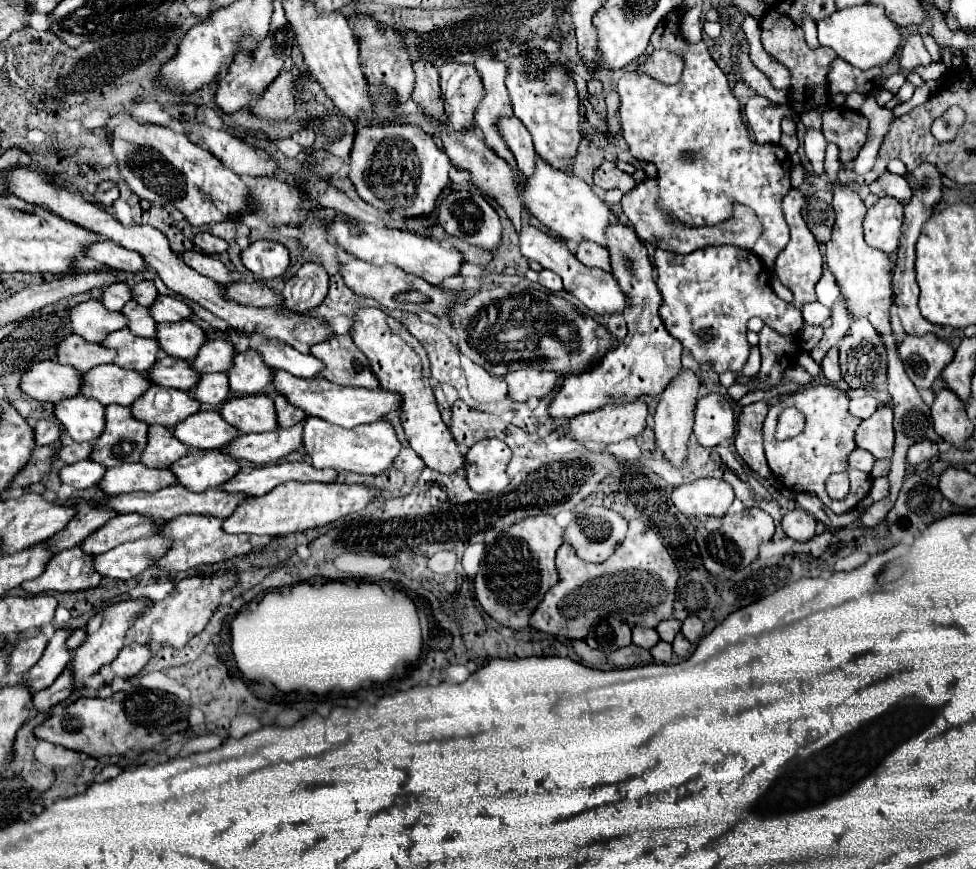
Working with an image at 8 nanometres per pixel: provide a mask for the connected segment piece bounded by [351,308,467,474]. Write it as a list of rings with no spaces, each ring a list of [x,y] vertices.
[[[357,308],[353,314],[353,328],[351,338],[355,346],[367,356],[371,370],[377,374],[381,386],[385,390],[397,392],[403,398],[401,406],[401,422],[409,440],[409,446],[421,456],[421,460],[441,474],[453,474],[467,466],[465,454],[459,450],[453,434],[449,432],[447,424],[441,420],[441,414],[437,410],[437,402],[433,396],[433,388],[429,384],[429,378],[423,370],[421,356],[417,354],[415,346],[401,336],[401,330],[405,330],[395,318],[387,316],[379,308]]]

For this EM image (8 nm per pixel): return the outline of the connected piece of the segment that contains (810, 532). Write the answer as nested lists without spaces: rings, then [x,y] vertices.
[[[795,508],[793,512],[787,512],[783,516],[781,524],[783,524],[783,532],[797,542],[811,540],[815,536],[815,528],[817,528],[817,520],[799,508]]]

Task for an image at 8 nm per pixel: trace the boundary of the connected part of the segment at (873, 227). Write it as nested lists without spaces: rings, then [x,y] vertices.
[[[891,196],[879,198],[875,206],[869,208],[865,216],[865,242],[885,254],[897,250],[899,234],[903,222],[903,206]]]

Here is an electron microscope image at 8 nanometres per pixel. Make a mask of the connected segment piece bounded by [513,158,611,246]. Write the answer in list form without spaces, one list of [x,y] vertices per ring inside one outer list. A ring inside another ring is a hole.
[[[537,158],[535,162],[535,172],[533,176],[523,176],[517,168],[513,168],[513,182],[515,188],[519,192],[521,204],[523,208],[535,216],[543,226],[547,226],[551,232],[567,238],[569,242],[577,244],[583,238],[597,242],[601,246],[605,246],[605,228],[609,224],[609,216],[611,210],[607,208],[605,202],[601,202],[591,186],[567,172],[561,172],[557,168],[553,168],[551,164],[547,164],[543,158]]]

